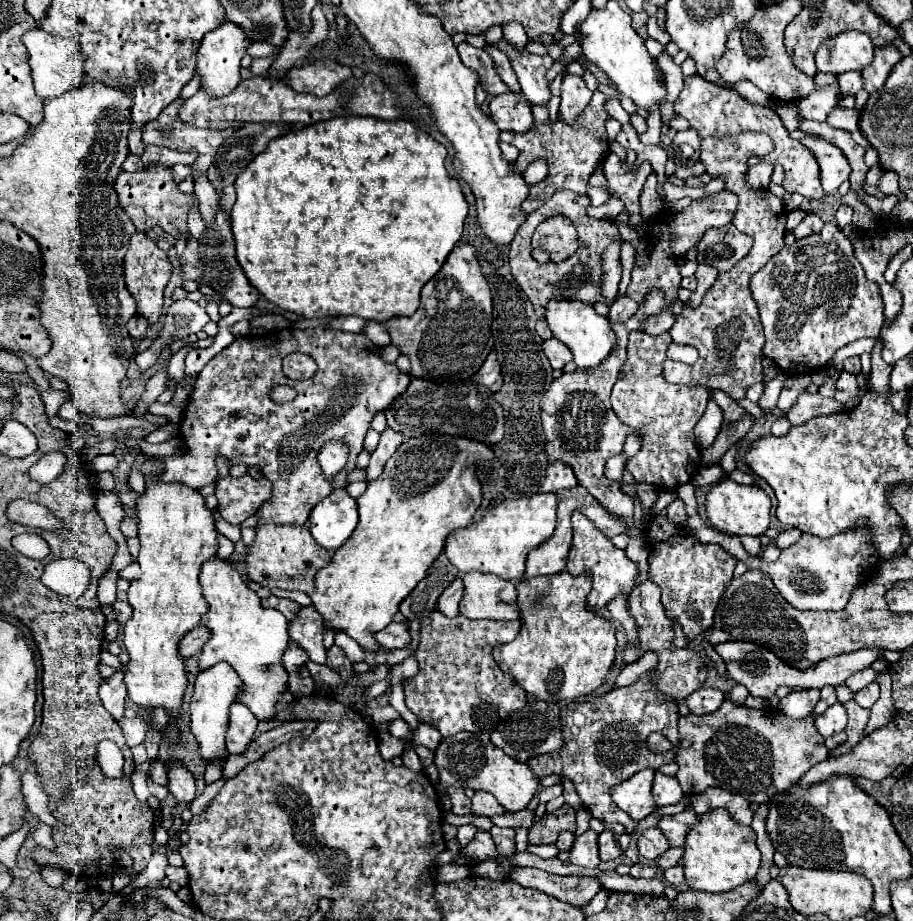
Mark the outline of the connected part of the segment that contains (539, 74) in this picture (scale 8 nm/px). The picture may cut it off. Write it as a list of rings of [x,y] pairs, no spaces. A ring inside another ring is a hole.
[[[500,39],[498,43],[494,43],[494,47],[502,49],[508,55],[510,65],[516,71],[520,89],[526,95],[526,99],[534,105],[546,105],[548,99],[552,97],[552,93],[550,93],[550,87],[548,87],[544,75],[554,63],[552,57],[550,55],[532,55],[526,49],[518,51],[506,39]]]

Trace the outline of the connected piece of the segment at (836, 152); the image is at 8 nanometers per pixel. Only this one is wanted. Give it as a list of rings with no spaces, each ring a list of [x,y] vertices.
[[[802,137],[800,143],[812,151],[820,165],[820,179],[822,187],[828,193],[834,193],[848,177],[850,177],[850,165],[840,149],[836,145],[824,141],[822,137]]]

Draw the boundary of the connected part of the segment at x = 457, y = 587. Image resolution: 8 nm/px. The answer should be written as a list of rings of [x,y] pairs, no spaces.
[[[456,577],[456,581],[440,595],[438,611],[442,611],[446,617],[456,617],[458,615],[458,603],[462,599],[462,591],[464,591],[464,585],[462,585],[460,577]]]

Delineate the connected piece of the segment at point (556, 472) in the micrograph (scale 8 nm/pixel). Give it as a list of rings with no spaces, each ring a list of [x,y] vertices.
[[[554,461],[548,465],[544,481],[540,487],[542,493],[556,493],[558,489],[576,487],[576,475],[564,461]]]

